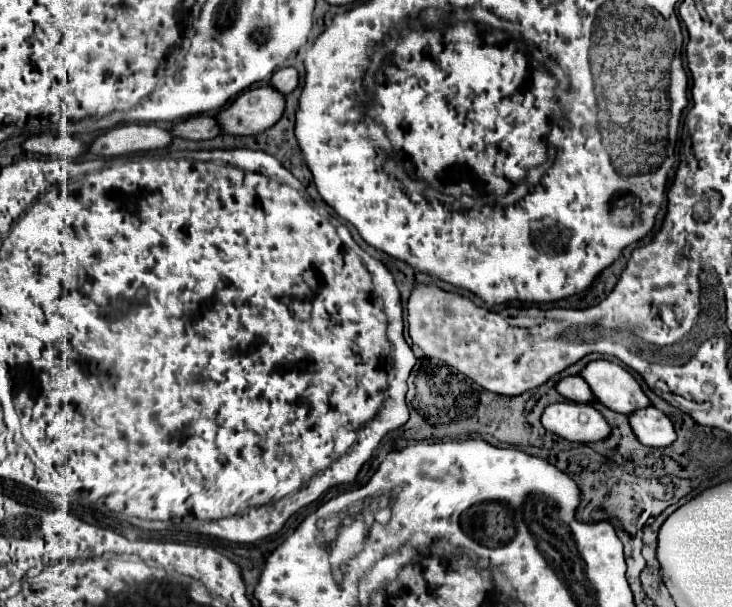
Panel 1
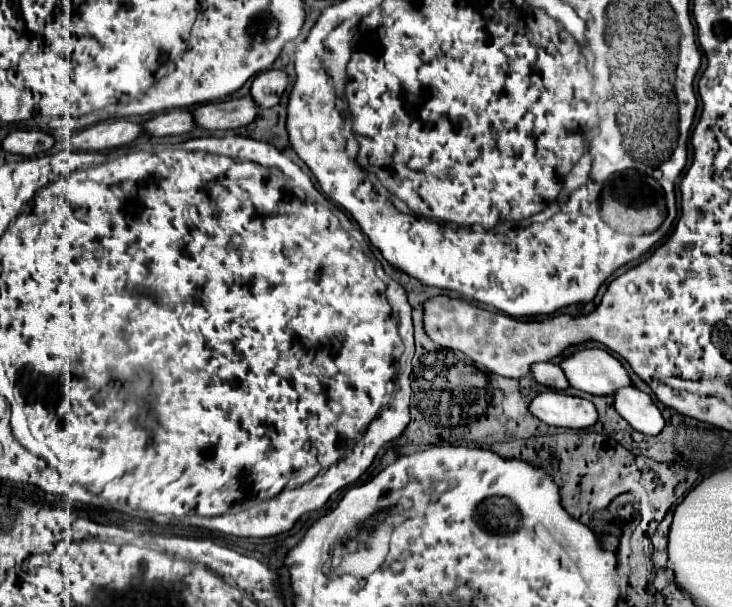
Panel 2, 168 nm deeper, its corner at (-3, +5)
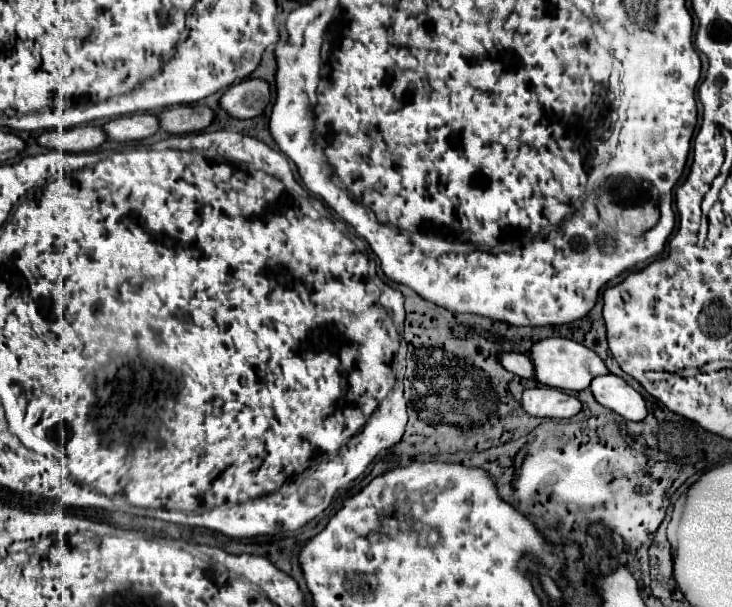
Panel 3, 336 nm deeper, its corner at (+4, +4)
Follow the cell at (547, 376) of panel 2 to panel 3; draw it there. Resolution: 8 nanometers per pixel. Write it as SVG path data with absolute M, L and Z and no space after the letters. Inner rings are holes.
M510 352L510 354L502 354L500 356L500 364L506 366L506 370L522 376L522 378L528 378L532 380L534 378L534 364L528 356L524 354L516 354L516 352Z

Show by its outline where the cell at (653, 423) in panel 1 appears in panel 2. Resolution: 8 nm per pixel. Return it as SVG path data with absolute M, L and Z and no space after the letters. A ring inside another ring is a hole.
M629 385L629 387L617 389L613 399L615 399L617 413L635 431L641 431L645 435L657 435L665 427L665 419L659 407L653 403L653 399L645 391Z

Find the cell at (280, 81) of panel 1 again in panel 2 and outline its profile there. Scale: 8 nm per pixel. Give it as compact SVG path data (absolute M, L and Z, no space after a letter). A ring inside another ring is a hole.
M263 71L255 77L253 85L251 85L251 99L255 101L255 105L259 109L269 109L273 105L279 103L279 95L283 95L285 87L287 87L287 73L285 71Z

